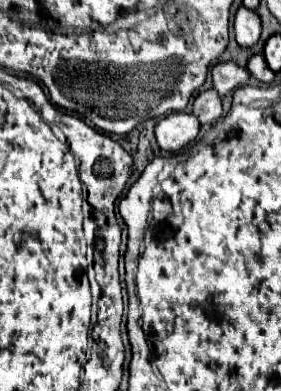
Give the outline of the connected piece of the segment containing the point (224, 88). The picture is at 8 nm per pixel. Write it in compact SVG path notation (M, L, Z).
M219 62L213 66L211 70L213 76L213 88L217 90L217 94L223 98L225 94L233 92L239 86L245 86L249 80L249 72L241 66L237 66L235 62Z

